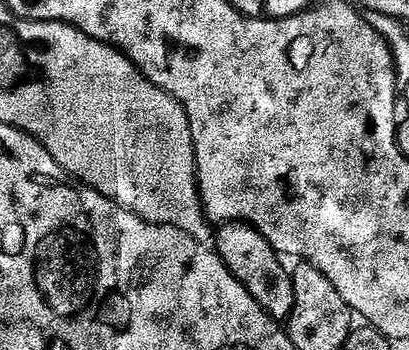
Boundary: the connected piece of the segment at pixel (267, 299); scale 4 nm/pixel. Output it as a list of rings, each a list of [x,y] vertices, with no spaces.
[[[223,227],[215,237],[213,248],[225,263],[227,270],[235,276],[253,295],[253,299],[270,315],[273,320],[283,323],[291,316],[295,292],[291,282],[291,273],[282,265],[280,254],[276,253],[257,230],[250,227]]]

